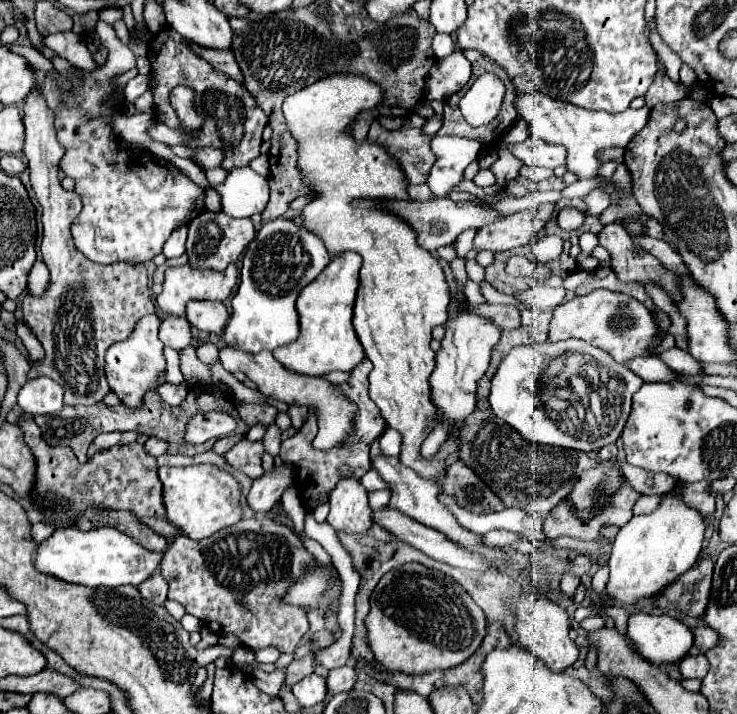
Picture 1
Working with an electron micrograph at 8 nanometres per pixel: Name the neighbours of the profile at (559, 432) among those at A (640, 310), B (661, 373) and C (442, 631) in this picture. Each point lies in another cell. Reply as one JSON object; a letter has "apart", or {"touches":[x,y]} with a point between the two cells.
{"A":{"touches":[592,346]},"B":{"touches":[635,372]},"C":"apart"}

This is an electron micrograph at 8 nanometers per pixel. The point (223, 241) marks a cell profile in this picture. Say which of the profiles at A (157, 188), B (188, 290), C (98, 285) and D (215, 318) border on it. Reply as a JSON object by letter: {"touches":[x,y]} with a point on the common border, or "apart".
{"A":{"touches":[196,216]},"B":{"touches":[210,268]},"C":"apart","D":"apart"}

